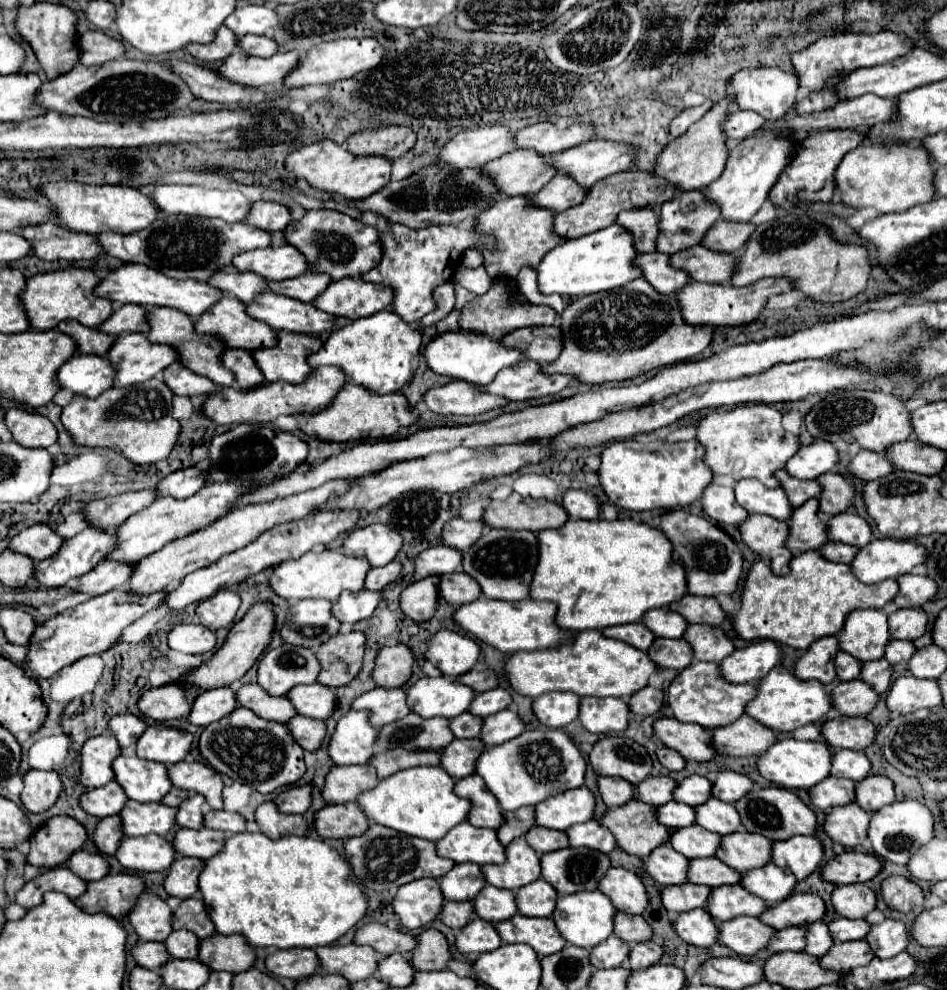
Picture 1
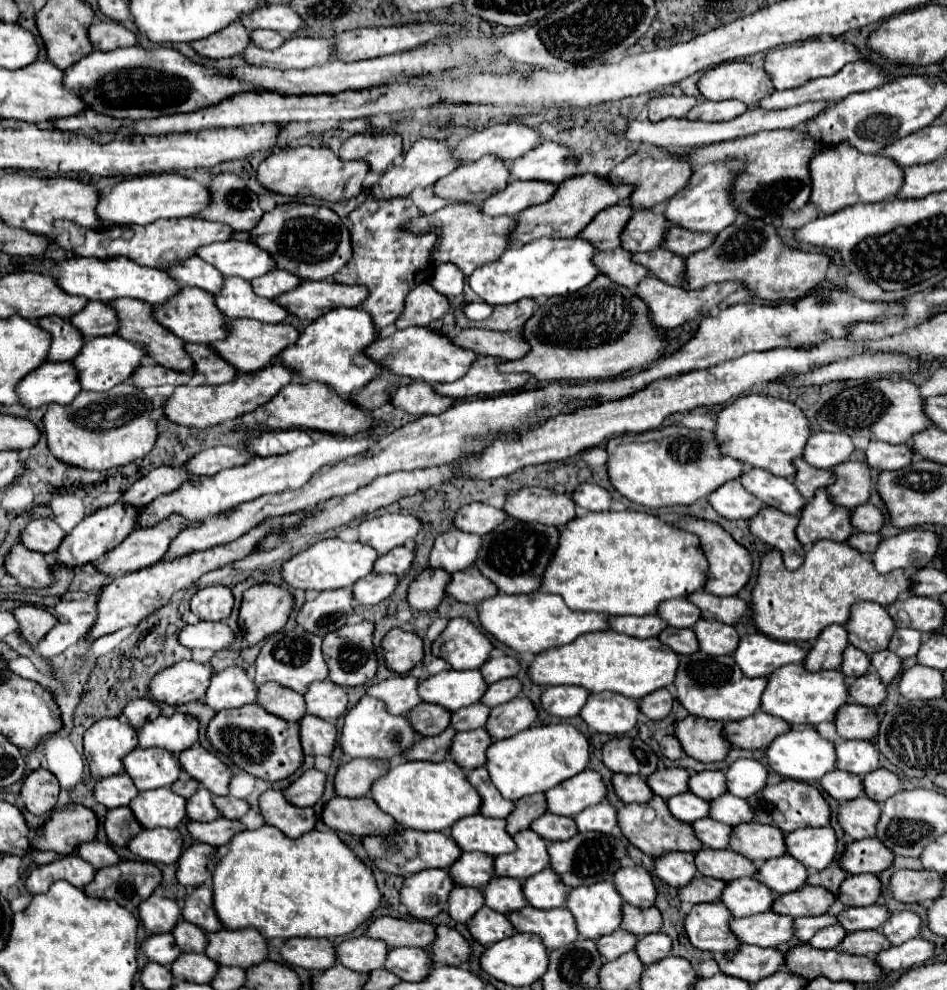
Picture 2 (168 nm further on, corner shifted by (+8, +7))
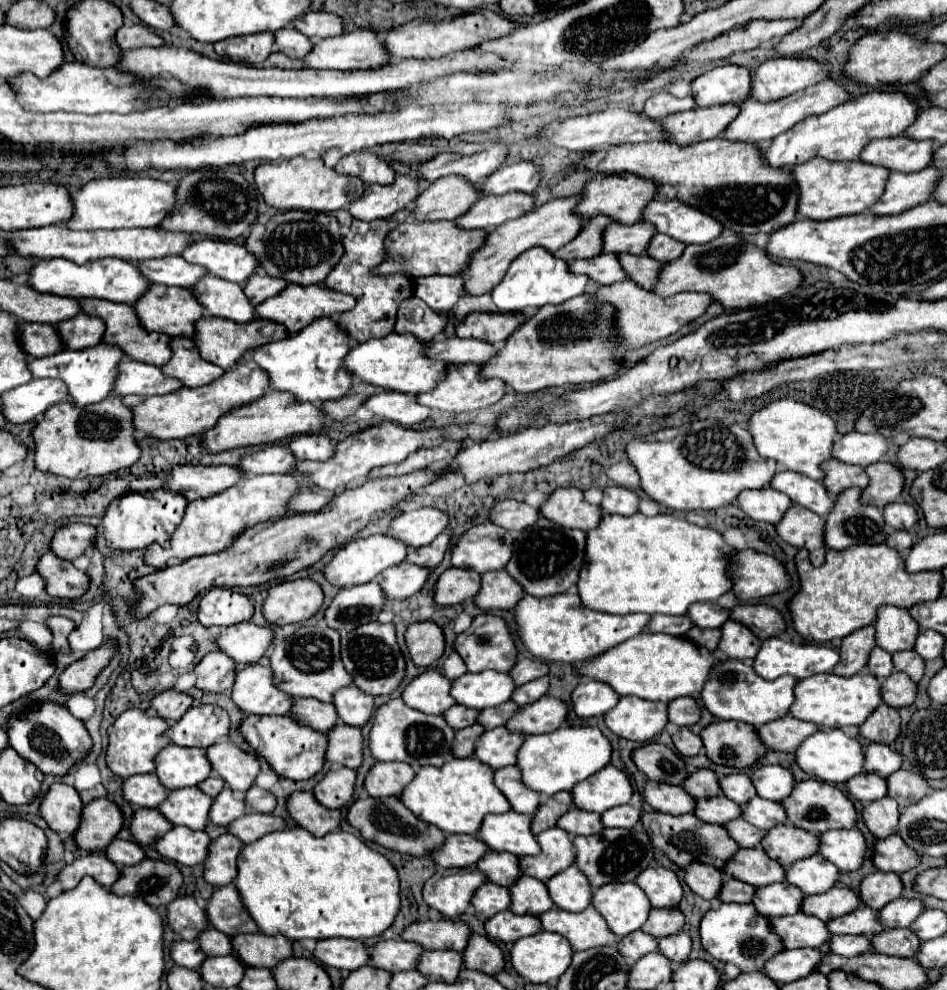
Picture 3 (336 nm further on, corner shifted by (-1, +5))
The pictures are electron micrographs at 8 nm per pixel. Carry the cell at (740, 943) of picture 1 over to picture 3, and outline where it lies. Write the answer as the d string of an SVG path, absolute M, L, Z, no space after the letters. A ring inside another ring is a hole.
M803 911L787 917L771 919L775 933L783 939L785 949L795 947L821 947L829 941L831 933L825 929L825 921L805 915Z

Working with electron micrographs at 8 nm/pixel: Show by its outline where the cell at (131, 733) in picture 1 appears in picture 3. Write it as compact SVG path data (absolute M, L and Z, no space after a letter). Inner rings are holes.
M163 691L159 695L155 695L153 699L153 709L157 711L159 717L163 717L165 721L169 723L175 723L179 721L185 711L193 705L193 697L187 695L187 693L179 693L179 691Z

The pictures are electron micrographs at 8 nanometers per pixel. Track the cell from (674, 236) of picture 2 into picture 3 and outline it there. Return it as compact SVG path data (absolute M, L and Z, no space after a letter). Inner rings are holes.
M655 233L653 239L649 241L645 253L649 257L653 257L655 261L665 263L665 261L677 259L683 253L683 249L685 249L685 245L681 245L679 241L673 241L671 237L665 237L663 233Z

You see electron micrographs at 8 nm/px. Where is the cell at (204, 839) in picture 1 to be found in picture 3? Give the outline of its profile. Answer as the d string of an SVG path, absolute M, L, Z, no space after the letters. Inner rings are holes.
M247 813L243 817L239 817L237 821L233 821L229 825L229 833L237 835L243 843L253 843L259 837L285 829L287 823L283 817L275 817L275 815L265 815L265 813Z

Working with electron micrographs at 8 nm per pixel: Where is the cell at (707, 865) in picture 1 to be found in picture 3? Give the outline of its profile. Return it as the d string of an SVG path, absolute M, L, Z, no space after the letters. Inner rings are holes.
M761 847L753 849L739 849L735 857L725 867L735 879L751 883L755 887L765 887L769 883L779 883L785 879L785 869L767 857Z

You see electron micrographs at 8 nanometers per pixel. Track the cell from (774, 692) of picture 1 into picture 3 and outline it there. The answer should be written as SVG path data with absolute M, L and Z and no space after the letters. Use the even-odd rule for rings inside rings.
M861 671L853 677L839 677L833 673L813 675L809 679L801 679L795 687L795 703L791 707L791 715L801 721L813 721L819 727L845 727L845 725L861 725L881 703L881 681L869 671Z

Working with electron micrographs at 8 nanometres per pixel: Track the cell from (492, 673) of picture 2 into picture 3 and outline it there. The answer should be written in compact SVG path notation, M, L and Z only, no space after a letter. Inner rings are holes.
M521 659L513 669L511 669L511 677L515 681L515 685L525 685L537 677L543 677L549 673L549 667L545 661L539 659Z

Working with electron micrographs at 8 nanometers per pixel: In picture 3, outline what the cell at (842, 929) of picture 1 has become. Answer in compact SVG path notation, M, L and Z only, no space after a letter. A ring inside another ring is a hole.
M895 899L891 903L887 903L881 911L879 911L879 921L885 927L909 927L923 911L923 901L921 899Z

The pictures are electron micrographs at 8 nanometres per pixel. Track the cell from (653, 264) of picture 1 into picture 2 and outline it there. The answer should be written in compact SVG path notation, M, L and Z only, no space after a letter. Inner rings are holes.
M614 249L614 251L600 251L594 257L596 267L606 273L614 283L624 285L628 289L636 289L636 283L648 275L644 267L638 263L632 263L632 253L624 249Z

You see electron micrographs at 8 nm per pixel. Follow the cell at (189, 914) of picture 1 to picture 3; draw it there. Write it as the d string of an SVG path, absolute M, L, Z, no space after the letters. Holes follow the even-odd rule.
M233 883L213 891L207 905L207 915L209 923L229 937L241 933L259 933L257 923L249 917L249 913L245 913L245 905L241 905L241 897Z

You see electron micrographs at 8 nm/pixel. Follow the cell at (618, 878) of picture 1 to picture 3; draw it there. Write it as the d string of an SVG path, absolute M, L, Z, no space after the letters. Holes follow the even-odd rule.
M665 867L645 869L635 883L645 891L653 907L677 907L683 897L683 887L677 875Z

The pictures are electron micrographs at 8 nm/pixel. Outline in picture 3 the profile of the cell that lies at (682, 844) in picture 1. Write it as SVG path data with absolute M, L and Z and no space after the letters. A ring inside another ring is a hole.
M743 817L725 823L725 829L729 831L729 835L739 843L740 848L752 848L761 843L761 839L765 837L767 831L757 829L755 825L749 825Z

